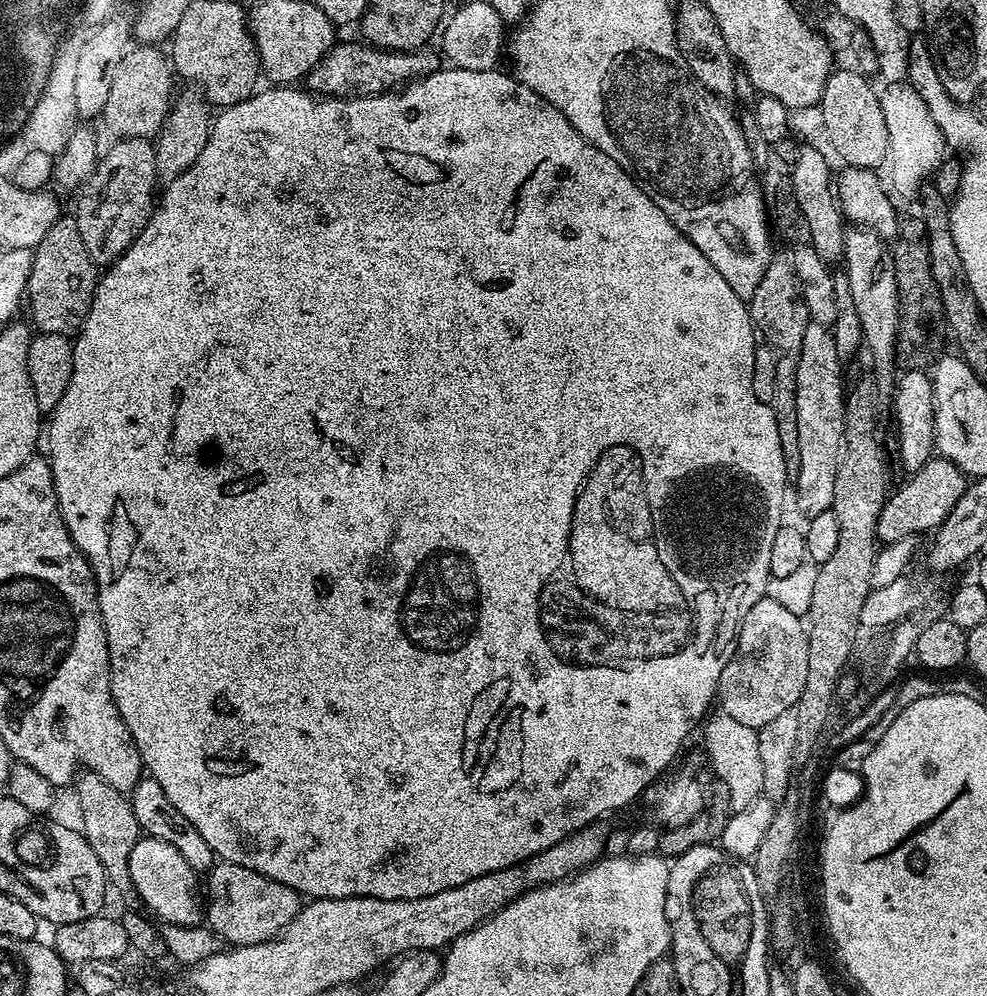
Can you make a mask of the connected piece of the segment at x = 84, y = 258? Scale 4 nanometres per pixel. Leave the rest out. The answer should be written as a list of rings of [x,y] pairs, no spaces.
[[[61,214],[32,254],[26,293],[26,308],[32,311],[31,323],[36,323],[40,332],[75,337],[92,305],[97,279],[98,265],[90,258],[82,234],[78,234],[75,215]]]

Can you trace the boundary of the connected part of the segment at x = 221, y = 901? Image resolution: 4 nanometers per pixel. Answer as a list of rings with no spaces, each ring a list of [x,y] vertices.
[[[227,862],[213,863],[211,872],[207,873],[206,884],[206,924],[228,946],[254,946],[267,940],[274,940],[286,926],[297,916],[302,907],[302,897],[290,886],[282,882],[274,882],[254,870],[246,870],[246,866]]]

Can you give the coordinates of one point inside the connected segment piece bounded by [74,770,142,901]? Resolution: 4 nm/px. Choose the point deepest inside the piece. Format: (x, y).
(110, 828)

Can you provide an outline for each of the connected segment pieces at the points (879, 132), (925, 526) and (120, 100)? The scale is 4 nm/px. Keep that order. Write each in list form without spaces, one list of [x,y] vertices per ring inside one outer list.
[[[837,67],[832,73],[828,75],[826,86],[822,90],[822,98],[818,105],[818,113],[820,112],[820,120],[824,123],[822,128],[823,135],[828,136],[833,142],[835,149],[842,154],[845,165],[850,168],[871,168],[873,170],[879,169],[879,164],[882,165],[889,159],[888,151],[890,150],[890,137],[886,130],[885,115],[882,114],[882,106],[879,105],[880,93],[876,88],[872,89],[871,79],[862,73],[851,73],[850,70],[844,70]]]
[[[933,458],[926,462],[916,472],[907,477],[908,481],[887,497],[877,520],[876,538],[881,545],[895,540],[916,536],[920,532],[931,533],[940,527],[941,522],[948,517],[954,502],[962,498],[966,487],[965,477],[954,466],[954,462],[943,458]]]
[[[156,46],[129,47],[113,70],[110,94],[106,97],[106,106],[102,113],[102,121],[113,132],[113,137],[147,140],[155,137],[163,126],[174,99],[174,69],[169,57],[165,53],[163,56],[160,50]]]

